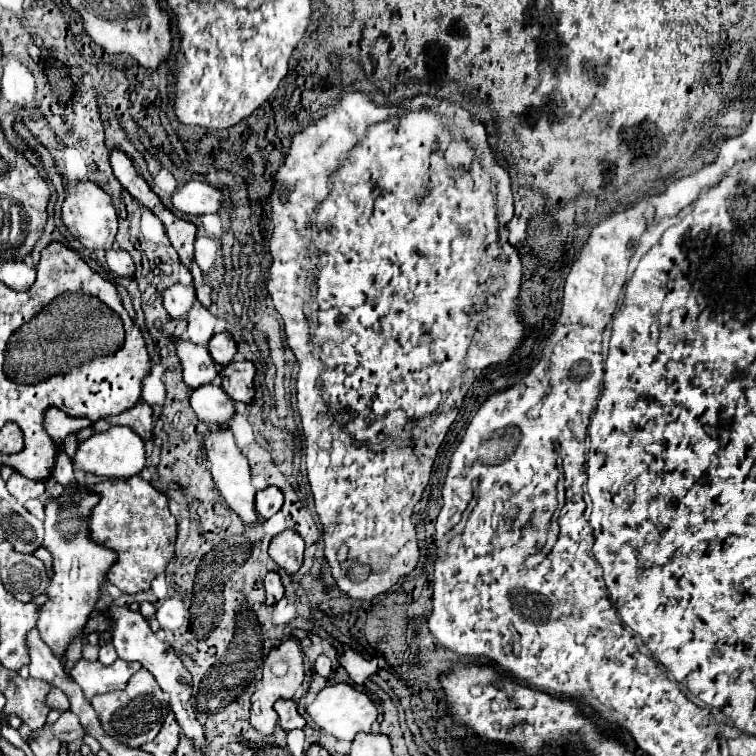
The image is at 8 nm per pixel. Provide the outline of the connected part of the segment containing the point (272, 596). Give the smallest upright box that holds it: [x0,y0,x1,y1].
[264,572,284,606]

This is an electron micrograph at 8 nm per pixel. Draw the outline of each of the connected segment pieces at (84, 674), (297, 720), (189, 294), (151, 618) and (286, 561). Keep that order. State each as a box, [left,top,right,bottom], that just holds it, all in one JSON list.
[[70,658,142,700],[274,700,306,732],[162,284,194,318],[140,602,160,632],[268,528,304,574]]

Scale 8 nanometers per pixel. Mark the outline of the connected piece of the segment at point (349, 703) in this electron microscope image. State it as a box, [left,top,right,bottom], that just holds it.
[304,684,378,742]

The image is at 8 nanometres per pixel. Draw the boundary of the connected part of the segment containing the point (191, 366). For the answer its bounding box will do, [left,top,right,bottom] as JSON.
[176,340,218,388]

